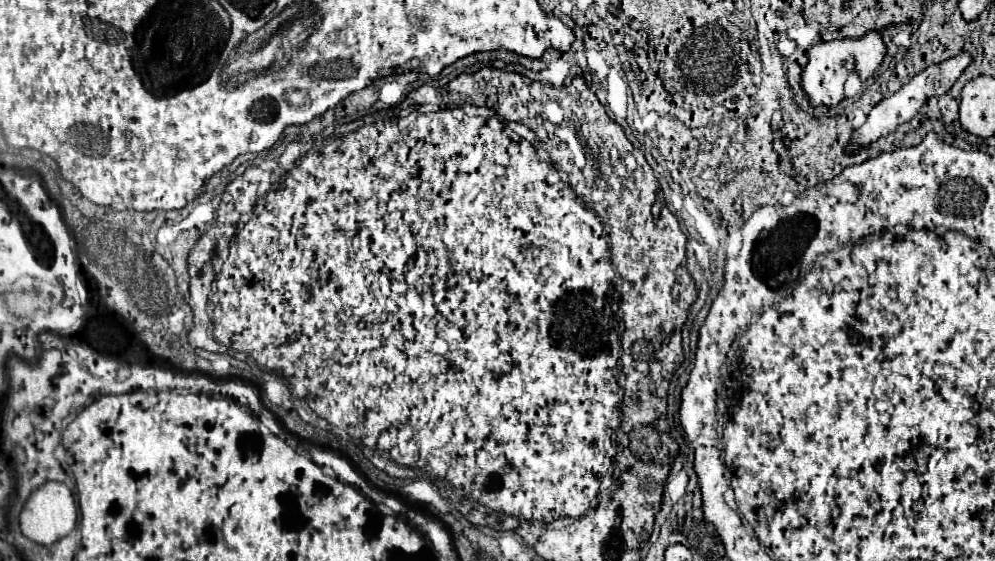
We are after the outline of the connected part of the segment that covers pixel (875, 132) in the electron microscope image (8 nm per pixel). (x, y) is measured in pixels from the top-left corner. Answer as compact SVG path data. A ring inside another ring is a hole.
M961 52L961 54L957 54L957 56L949 58L949 60L943 60L943 62L933 64L933 66L927 66L923 72L919 72L915 78L911 78L899 92L895 92L895 94L891 94L889 98L881 100L881 102L869 112L867 122L853 132L853 144L857 144L857 146L867 146L867 144L871 144L873 140L877 140L877 138L887 136L889 132L893 132L899 124L911 120L911 118L917 114L917 110L919 110L931 96L941 96L941 94L945 94L945 92L955 84L955 80L961 76L961 72L971 64L971 60L973 60L973 56L971 56L969 52Z

